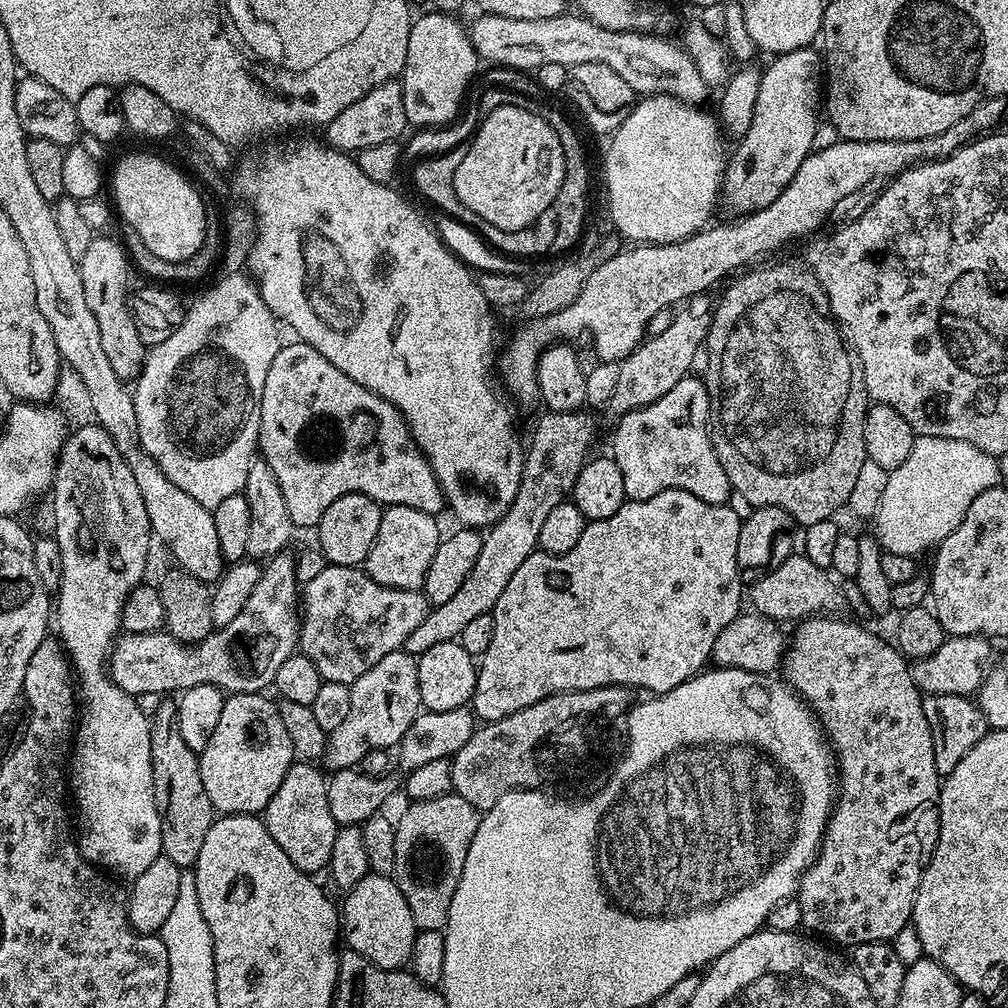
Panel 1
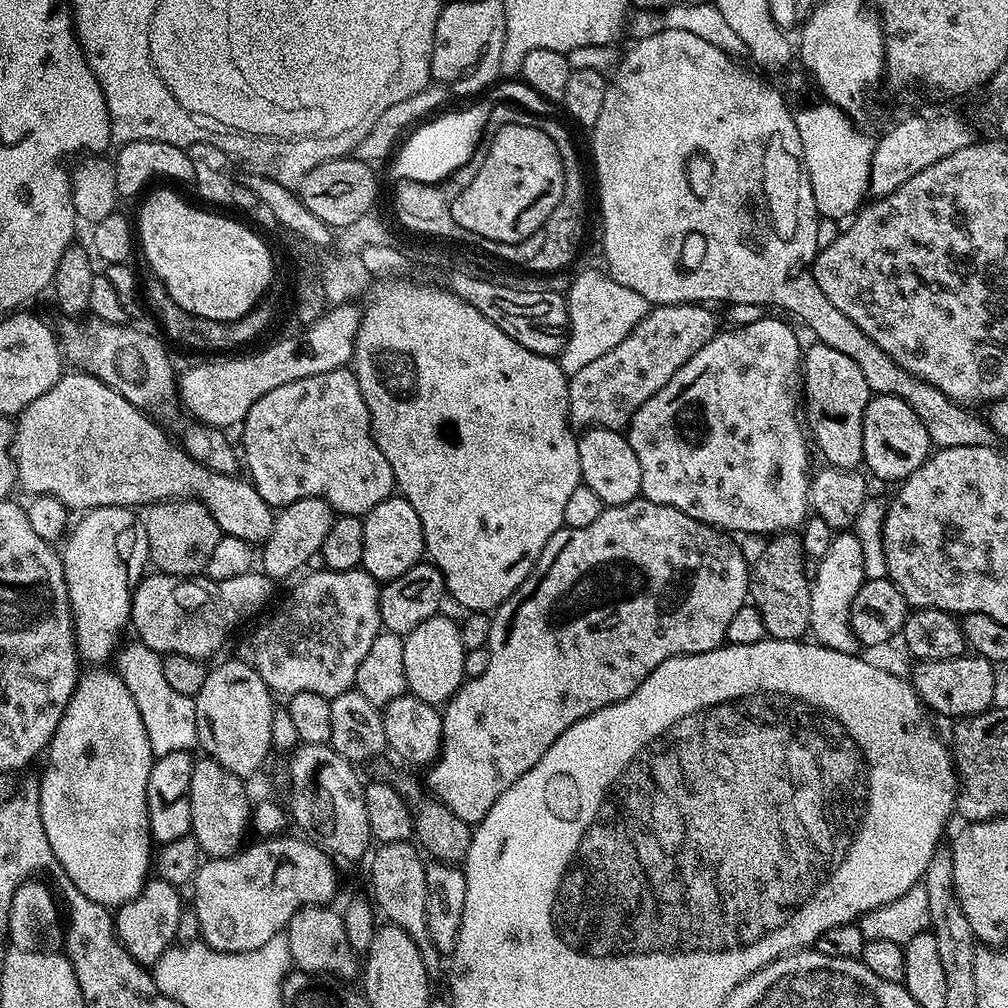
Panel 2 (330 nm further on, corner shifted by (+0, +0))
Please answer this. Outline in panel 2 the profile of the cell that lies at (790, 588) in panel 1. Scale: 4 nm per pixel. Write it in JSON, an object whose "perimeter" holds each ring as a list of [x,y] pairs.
{"perimeter":[[[965,654],[946,661],[922,660],[912,665],[910,679],[912,688],[919,694],[925,709],[937,712],[940,716],[963,718],[982,714],[993,707],[996,696],[997,669],[986,658],[975,654]]]}

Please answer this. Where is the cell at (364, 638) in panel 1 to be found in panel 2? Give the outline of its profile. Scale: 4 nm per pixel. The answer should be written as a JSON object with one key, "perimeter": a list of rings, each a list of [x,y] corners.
{"perimeter":[[[363,567],[319,571],[309,576],[301,575],[295,581],[297,584],[293,586],[292,593],[281,602],[280,609],[269,620],[262,621],[256,632],[250,633],[240,644],[239,659],[256,669],[271,692],[279,695],[281,692],[284,698],[299,692],[322,694],[331,698],[353,691],[358,666],[362,658],[366,658],[374,638],[378,638],[382,631],[378,610],[381,585],[369,572],[365,572]]]}

